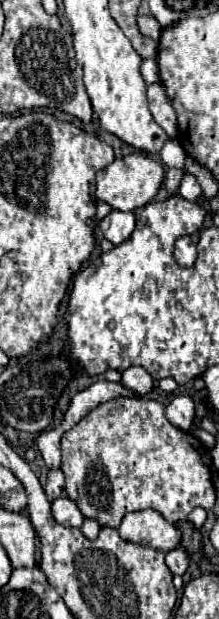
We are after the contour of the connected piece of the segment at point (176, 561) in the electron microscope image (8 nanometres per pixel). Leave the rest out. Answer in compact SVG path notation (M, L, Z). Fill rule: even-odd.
M176 547L166 553L166 565L174 575L184 575L188 569L188 557L182 547Z

